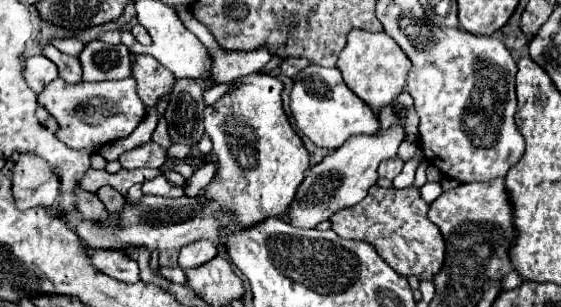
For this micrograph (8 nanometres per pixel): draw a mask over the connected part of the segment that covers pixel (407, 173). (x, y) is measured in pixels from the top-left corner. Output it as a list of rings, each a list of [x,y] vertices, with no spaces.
[[[417,150],[417,154],[415,154],[415,158],[411,158],[405,166],[403,166],[403,170],[401,170],[401,174],[393,180],[393,186],[395,188],[405,188],[405,186],[413,186],[413,180],[415,180],[415,170],[417,170],[417,164],[423,160],[423,152],[421,150]]]

